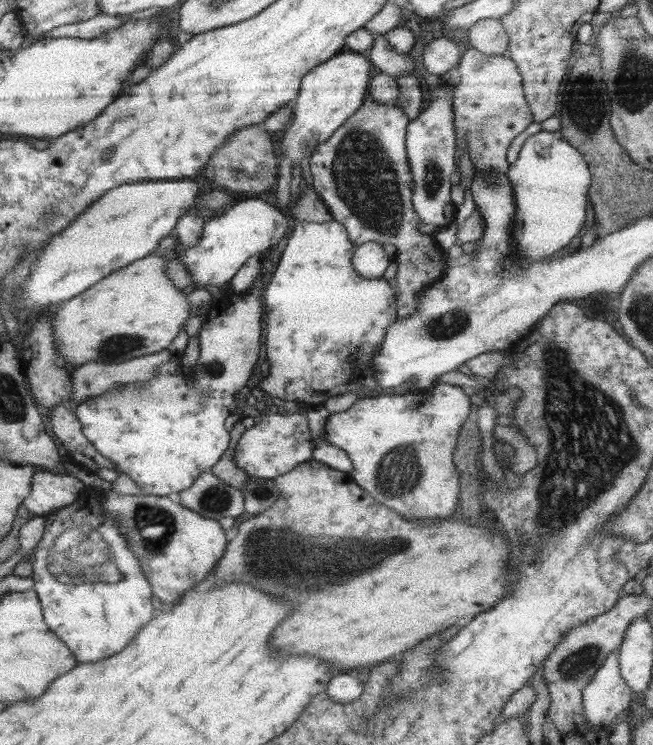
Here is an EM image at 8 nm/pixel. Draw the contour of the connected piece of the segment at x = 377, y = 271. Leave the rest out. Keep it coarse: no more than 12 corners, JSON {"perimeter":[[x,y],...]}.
{"perimeter":[[360,244],[352,266],[366,280],[382,279],[393,262],[382,245]]}

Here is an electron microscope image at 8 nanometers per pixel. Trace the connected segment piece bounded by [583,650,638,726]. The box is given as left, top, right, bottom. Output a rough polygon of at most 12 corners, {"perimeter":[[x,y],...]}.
{"perimeter":[[618,650],[583,690],[586,719],[609,726],[637,695],[622,679]]}

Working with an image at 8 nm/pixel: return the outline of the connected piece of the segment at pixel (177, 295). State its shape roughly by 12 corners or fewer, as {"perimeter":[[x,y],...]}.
{"perimeter":[[155,254],[54,314],[66,365],[157,353],[190,315]]}

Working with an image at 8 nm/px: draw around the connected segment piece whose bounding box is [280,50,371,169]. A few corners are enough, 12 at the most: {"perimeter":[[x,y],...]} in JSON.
{"perimeter":[[349,50],[302,77],[280,140],[292,169],[362,106],[371,79]]}

